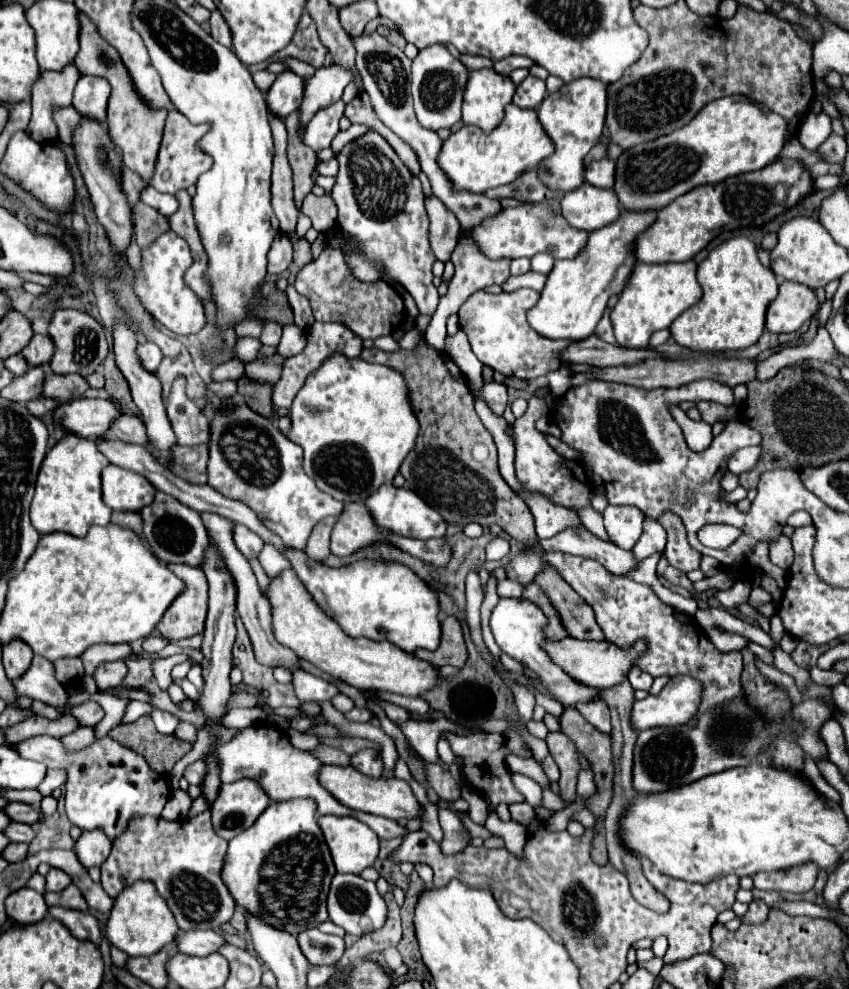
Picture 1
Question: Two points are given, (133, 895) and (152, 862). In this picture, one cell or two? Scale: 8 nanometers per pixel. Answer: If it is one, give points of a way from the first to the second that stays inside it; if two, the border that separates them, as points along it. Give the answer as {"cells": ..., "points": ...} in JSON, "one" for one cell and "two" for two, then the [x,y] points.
{"cells":"two","points":[[114,899],[120,895],[120,892],[124,891],[124,888],[132,886],[136,880],[147,880],[154,883],[158,894],[166,900],[171,909]]}

